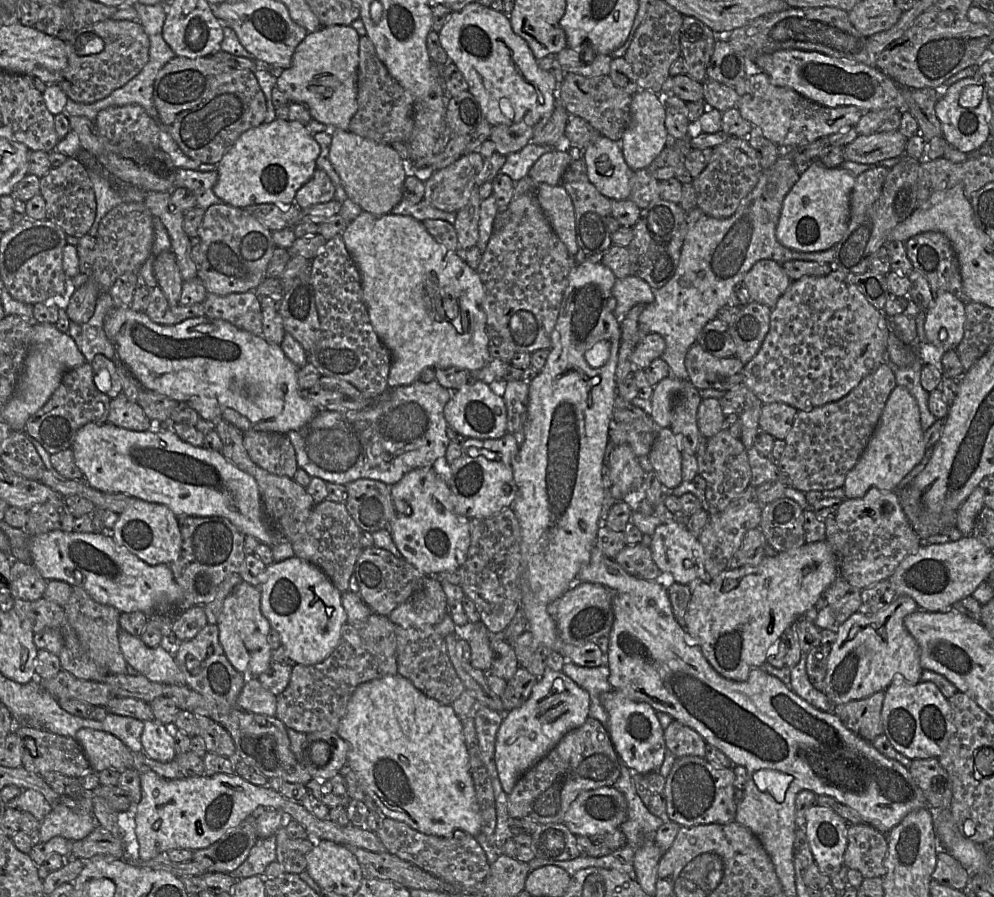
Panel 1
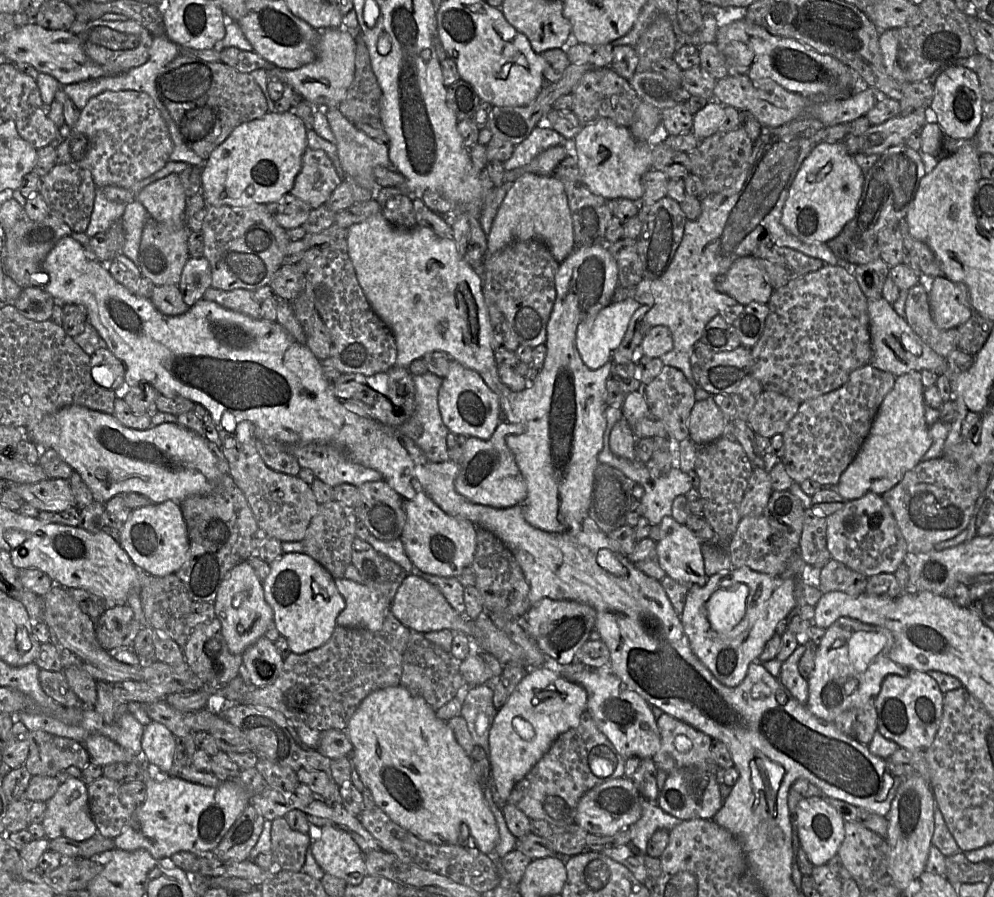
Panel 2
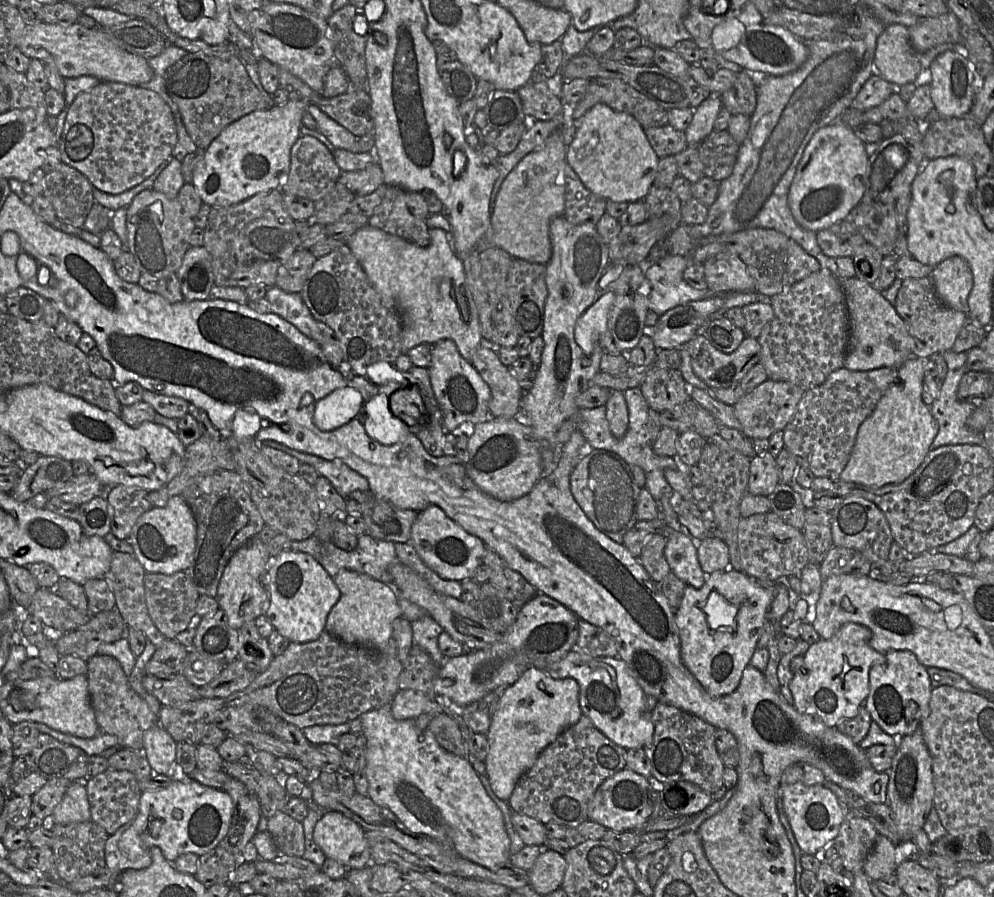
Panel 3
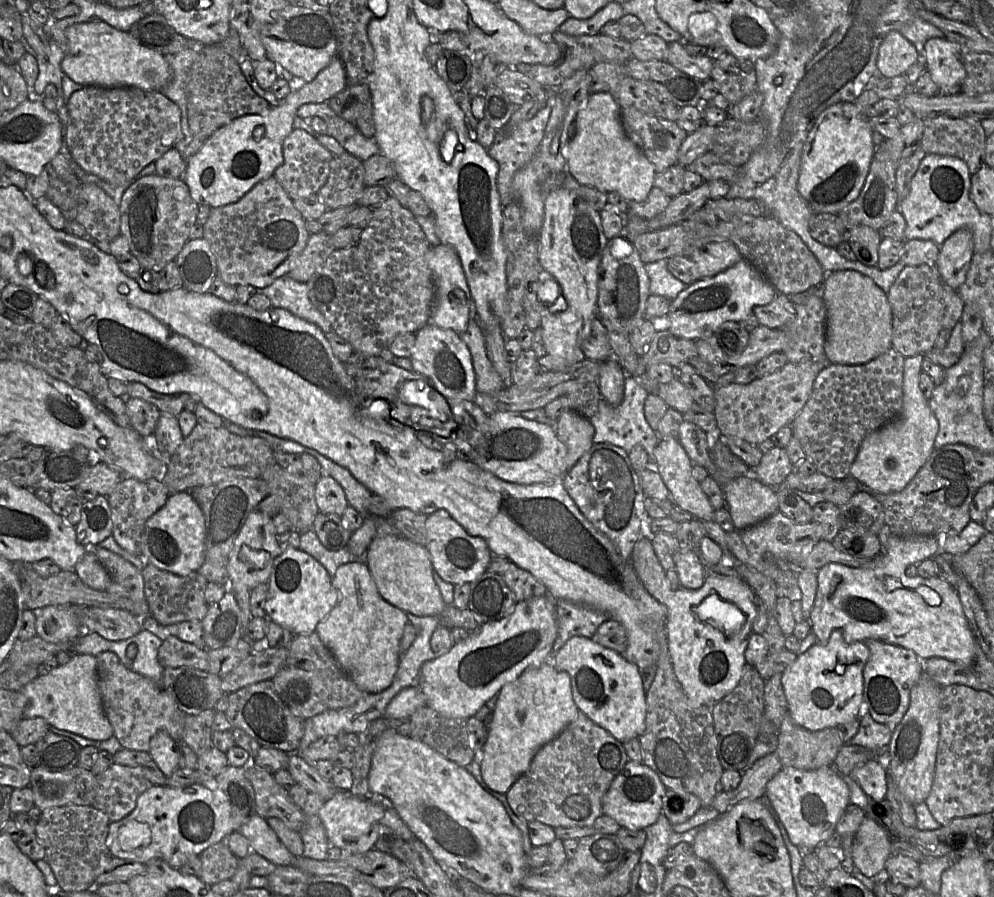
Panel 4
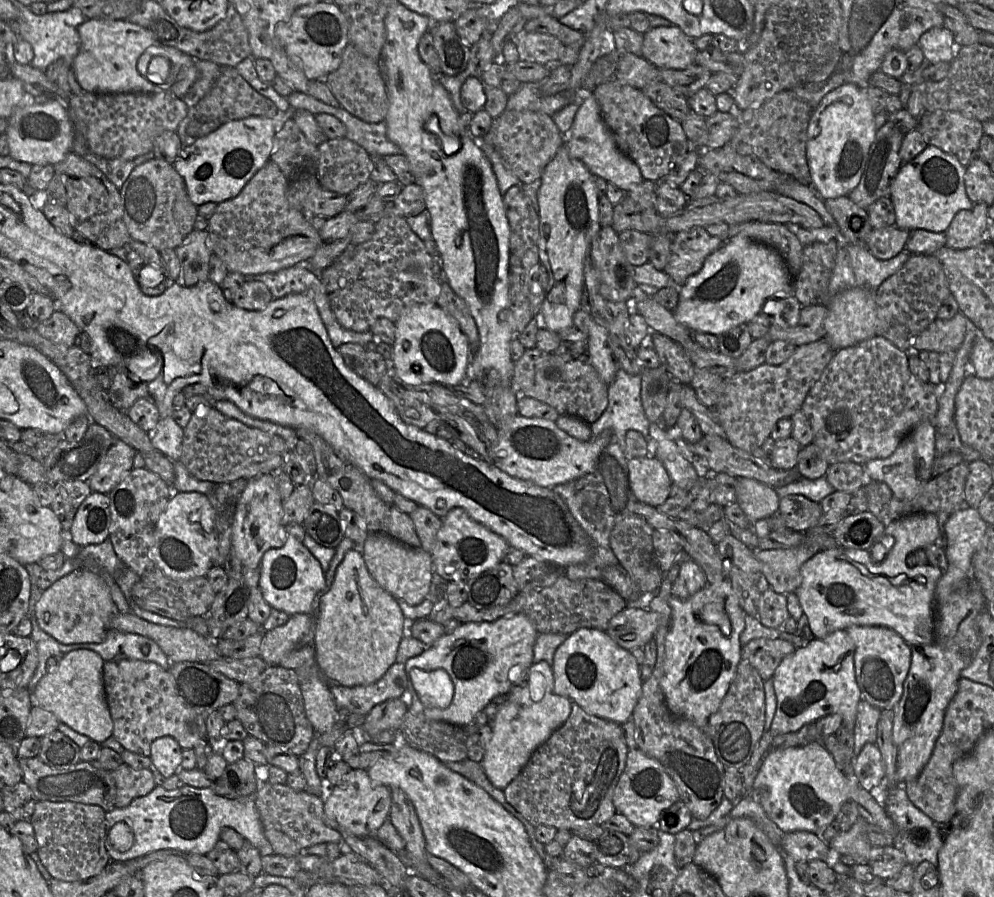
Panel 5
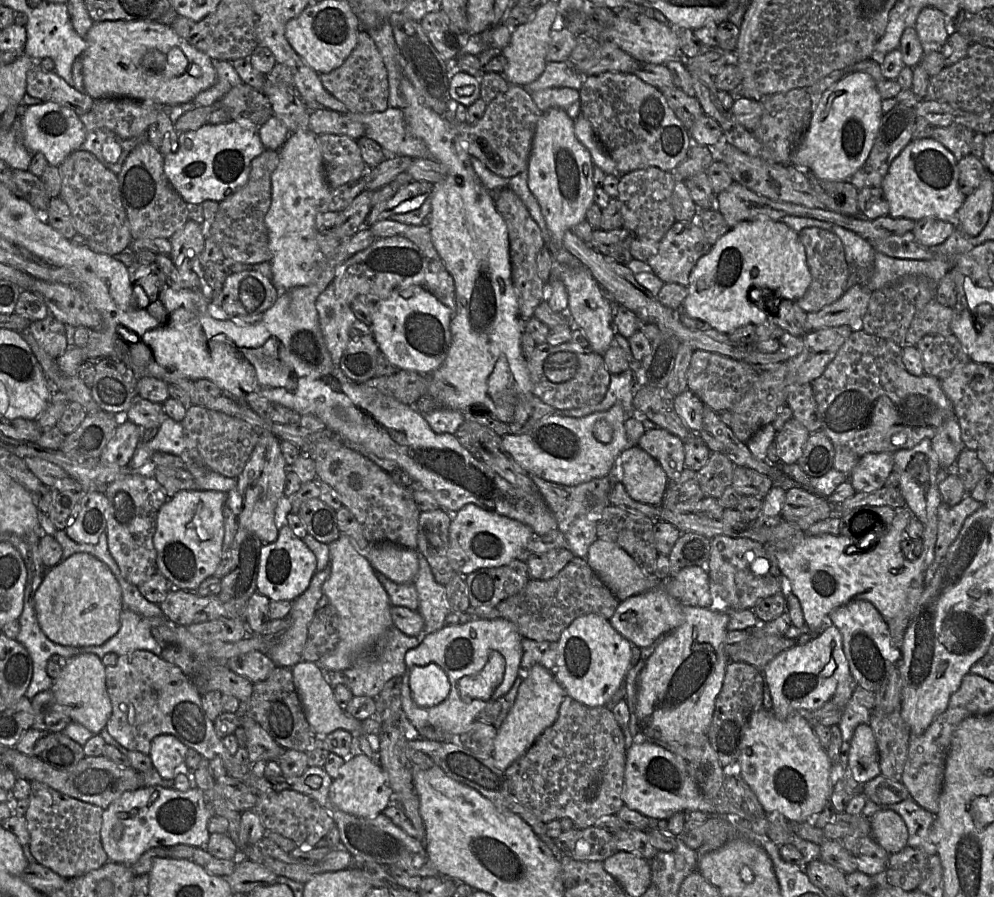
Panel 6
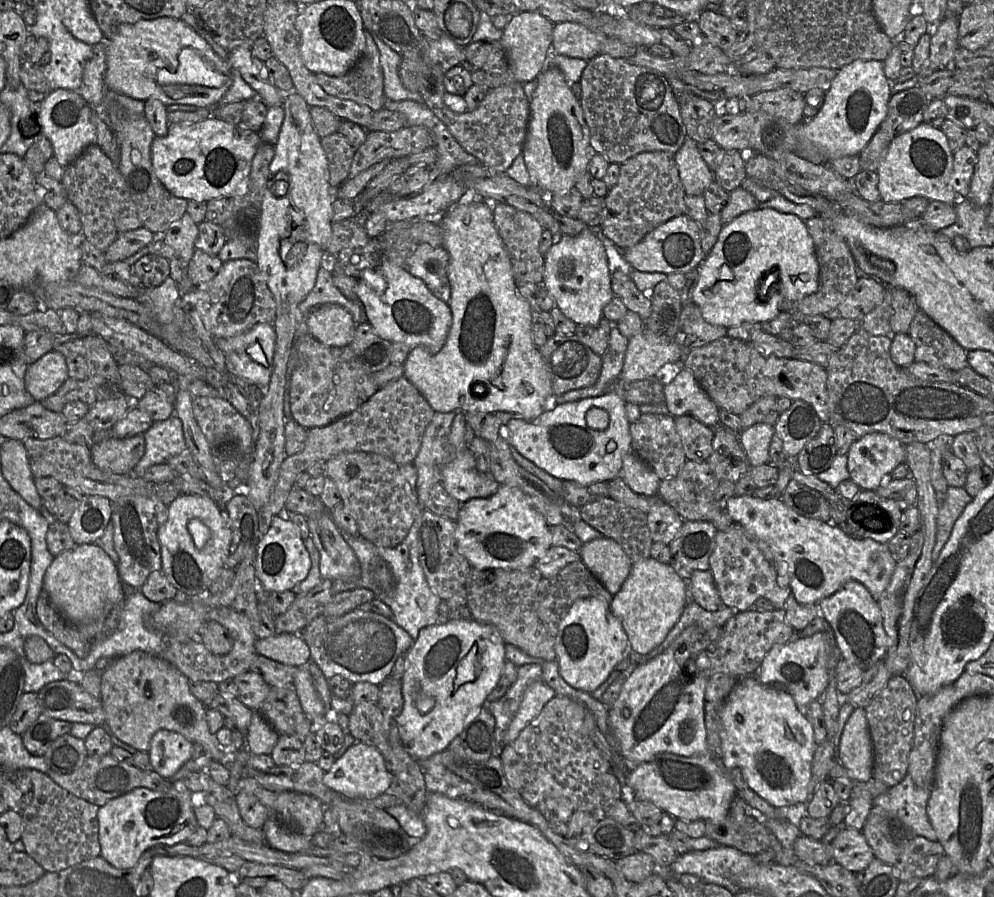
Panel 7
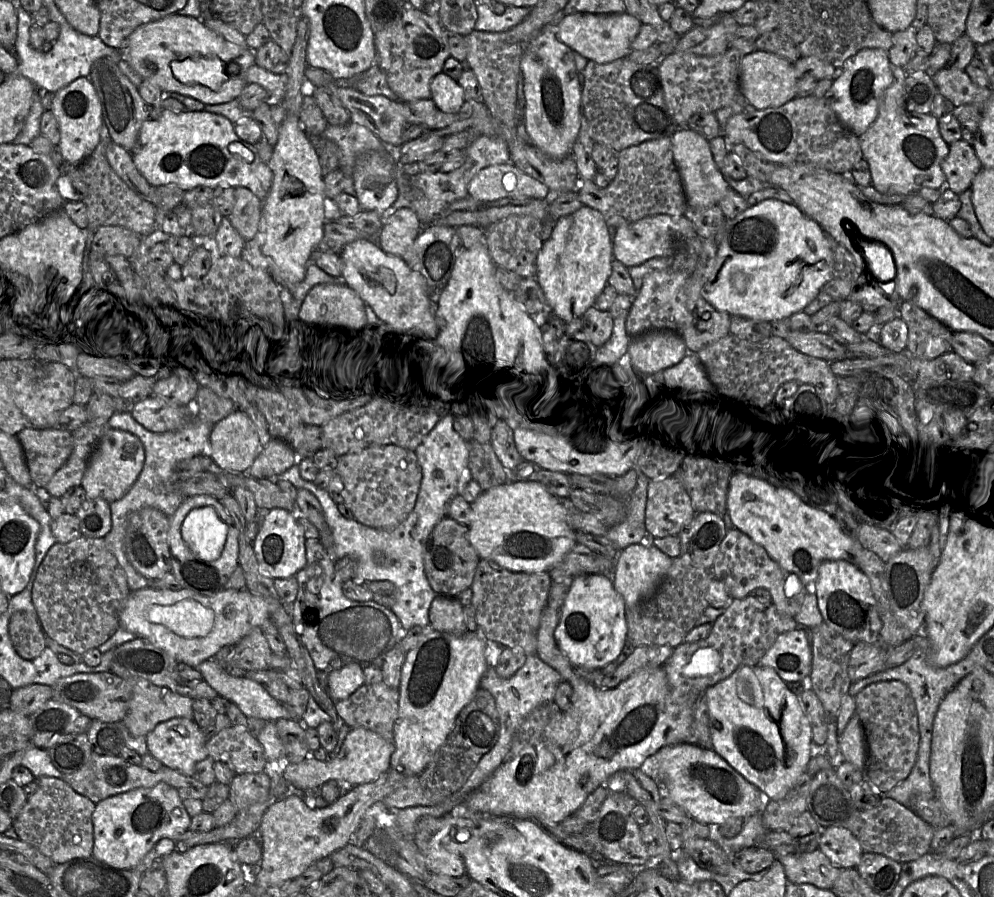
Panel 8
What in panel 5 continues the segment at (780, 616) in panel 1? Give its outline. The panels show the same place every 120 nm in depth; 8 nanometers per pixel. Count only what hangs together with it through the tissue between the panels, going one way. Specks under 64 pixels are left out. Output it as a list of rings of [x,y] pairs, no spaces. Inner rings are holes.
[[[729,579],[718,583],[707,583],[687,599],[671,595],[671,624],[665,638],[664,673],[660,681],[665,702],[672,714],[706,725],[710,716],[717,711],[736,674],[742,660],[740,635],[745,627],[746,612],[741,606]]]

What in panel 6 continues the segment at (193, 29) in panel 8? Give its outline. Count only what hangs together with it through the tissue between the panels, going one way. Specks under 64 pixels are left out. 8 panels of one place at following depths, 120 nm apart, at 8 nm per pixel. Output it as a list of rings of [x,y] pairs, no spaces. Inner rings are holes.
[[[117,20],[117,21],[102,21],[94,22],[89,29],[86,38],[87,48],[81,55],[83,64],[83,83],[85,93],[92,99],[104,98],[128,98],[141,102],[155,102],[167,107],[173,107],[185,103],[192,102],[193,99],[202,91],[210,88],[216,81],[216,71],[213,66],[213,60],[191,46],[186,40],[181,38],[170,25],[165,25],[157,21],[134,21],[134,20]]]

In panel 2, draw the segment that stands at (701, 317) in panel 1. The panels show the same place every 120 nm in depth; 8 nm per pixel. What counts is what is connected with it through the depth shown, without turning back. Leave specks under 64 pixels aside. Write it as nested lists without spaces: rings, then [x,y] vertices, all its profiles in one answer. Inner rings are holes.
[[[810,116],[799,117],[775,128],[762,126],[759,138],[753,143],[747,169],[731,186],[718,193],[702,197],[701,214],[695,220],[687,219],[683,238],[668,270],[660,278],[650,281],[649,287],[653,296],[653,304],[644,315],[644,320],[650,327],[663,325],[670,330],[673,348],[660,359],[664,365],[679,369],[694,390],[702,389],[694,380],[690,365],[690,357],[695,343],[700,340],[706,325],[715,315],[727,306],[738,303],[730,295],[719,292],[715,283],[716,277],[725,275],[734,261],[743,256],[752,256],[752,253],[760,246],[776,245],[795,249],[810,257],[818,258],[828,265],[839,265],[839,258],[827,243],[805,243],[791,234],[781,222],[790,186],[802,162],[814,148],[814,136],[825,127],[821,121]]]

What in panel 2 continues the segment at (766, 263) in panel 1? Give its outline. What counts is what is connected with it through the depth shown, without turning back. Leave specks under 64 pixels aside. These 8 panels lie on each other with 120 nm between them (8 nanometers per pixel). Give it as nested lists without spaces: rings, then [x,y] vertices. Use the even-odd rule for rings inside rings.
[[[743,256],[734,261],[726,272],[725,278],[725,282],[723,283],[724,292],[735,298],[738,303],[744,306],[751,302],[768,305],[774,288],[763,265],[753,256]]]

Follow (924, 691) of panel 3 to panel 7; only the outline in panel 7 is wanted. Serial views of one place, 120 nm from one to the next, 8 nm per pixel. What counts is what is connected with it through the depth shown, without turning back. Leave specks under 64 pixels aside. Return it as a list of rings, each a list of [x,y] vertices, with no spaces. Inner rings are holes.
[[[848,581],[835,593],[820,600],[819,605],[823,618],[834,631],[841,660],[852,662],[864,671],[885,660],[889,636],[884,629],[882,611],[877,599],[862,583]]]

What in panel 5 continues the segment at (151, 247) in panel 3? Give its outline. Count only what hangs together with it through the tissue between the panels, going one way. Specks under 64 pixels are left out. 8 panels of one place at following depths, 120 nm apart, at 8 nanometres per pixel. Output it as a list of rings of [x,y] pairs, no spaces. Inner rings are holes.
[[[157,158],[133,169],[119,190],[124,222],[132,240],[150,245],[158,251],[176,249],[194,230],[197,206],[190,200],[182,177],[173,165]]]

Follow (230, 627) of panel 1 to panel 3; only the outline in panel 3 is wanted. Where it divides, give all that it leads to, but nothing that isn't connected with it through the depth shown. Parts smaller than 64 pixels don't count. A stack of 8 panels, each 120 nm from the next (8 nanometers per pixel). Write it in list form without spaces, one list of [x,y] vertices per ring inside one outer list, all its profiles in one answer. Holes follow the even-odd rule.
[[[255,537],[241,547],[227,564],[220,580],[216,599],[219,609],[224,611],[233,629],[239,631],[246,622],[255,621],[259,616],[265,615],[269,593],[262,586],[261,575],[266,569],[269,570],[270,558],[267,545]]]

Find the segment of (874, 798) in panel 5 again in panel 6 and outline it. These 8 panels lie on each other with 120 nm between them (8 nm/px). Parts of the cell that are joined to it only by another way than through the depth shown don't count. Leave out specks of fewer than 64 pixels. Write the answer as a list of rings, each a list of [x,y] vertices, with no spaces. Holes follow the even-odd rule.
[[[764,707],[751,713],[740,742],[737,776],[755,793],[766,814],[779,814],[789,822],[811,822],[829,803],[832,765],[805,715],[794,712],[781,720]],[[879,810],[870,818],[871,836],[890,855],[903,850],[907,846],[908,829],[896,812]]]

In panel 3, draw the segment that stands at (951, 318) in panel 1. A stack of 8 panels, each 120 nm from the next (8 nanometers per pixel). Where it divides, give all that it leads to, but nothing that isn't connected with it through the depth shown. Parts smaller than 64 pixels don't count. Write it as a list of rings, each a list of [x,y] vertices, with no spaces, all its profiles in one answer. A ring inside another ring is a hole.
[[[951,256],[936,265],[930,275],[940,300],[948,307],[967,313],[973,275],[967,261]]]

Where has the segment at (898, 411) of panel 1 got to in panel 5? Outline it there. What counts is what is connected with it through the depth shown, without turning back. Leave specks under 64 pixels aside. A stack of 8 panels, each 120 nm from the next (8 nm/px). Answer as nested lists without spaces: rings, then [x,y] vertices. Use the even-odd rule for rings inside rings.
[[[922,421],[903,438],[890,457],[870,460],[863,464],[867,478],[886,483],[893,496],[899,500],[913,499],[931,475],[934,459],[936,458],[935,439],[936,427],[933,425],[933,421]]]

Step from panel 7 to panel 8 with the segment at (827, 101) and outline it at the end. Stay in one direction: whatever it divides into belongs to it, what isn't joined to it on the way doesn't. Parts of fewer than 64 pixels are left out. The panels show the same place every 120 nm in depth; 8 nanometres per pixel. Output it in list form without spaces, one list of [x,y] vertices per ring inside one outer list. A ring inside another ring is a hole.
[[[865,48],[848,58],[833,80],[831,107],[842,124],[857,137],[865,133],[878,116],[880,102],[892,82],[891,68],[888,51]]]

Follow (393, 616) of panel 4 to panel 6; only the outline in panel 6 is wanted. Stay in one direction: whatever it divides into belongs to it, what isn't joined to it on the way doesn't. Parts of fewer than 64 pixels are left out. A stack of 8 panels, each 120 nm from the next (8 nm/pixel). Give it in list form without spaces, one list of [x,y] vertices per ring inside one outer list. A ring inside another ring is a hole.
[[[340,534],[328,546],[331,571],[322,586],[322,594],[336,613],[337,643],[315,663],[320,669],[341,671],[351,667],[386,629],[393,626],[390,613],[392,604],[377,578],[376,571],[347,536]]]

